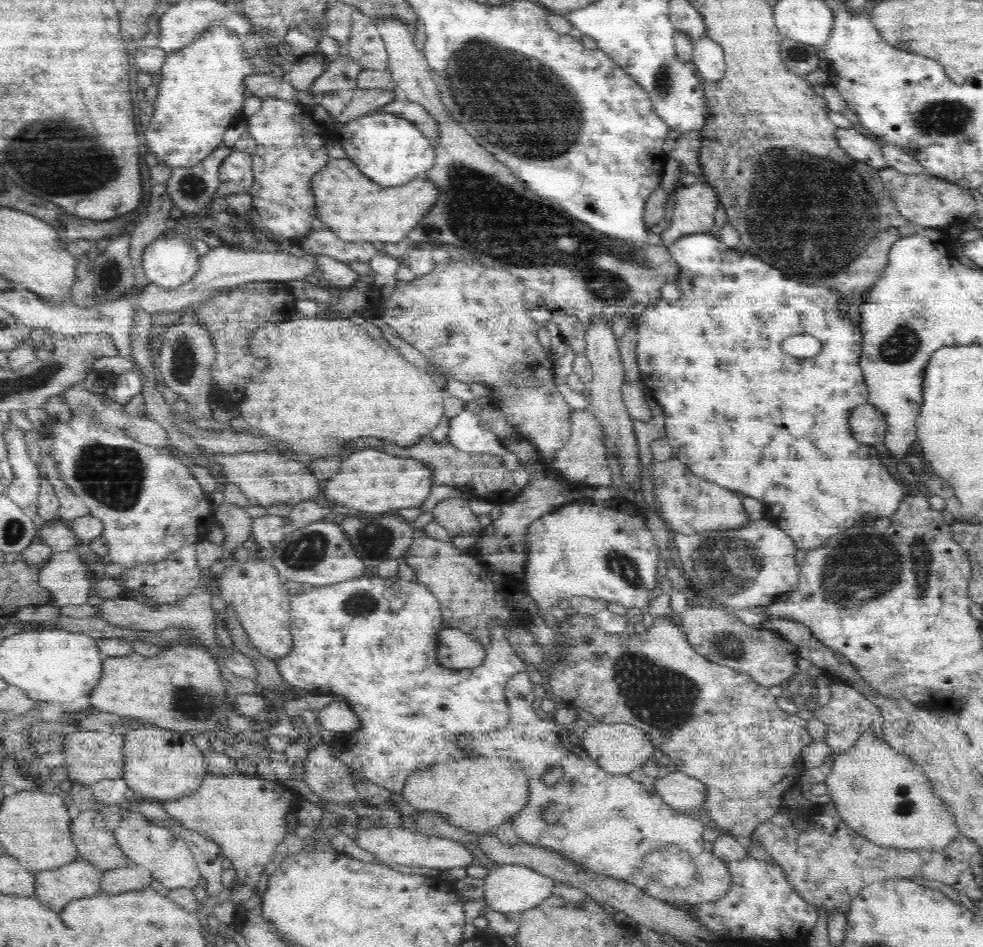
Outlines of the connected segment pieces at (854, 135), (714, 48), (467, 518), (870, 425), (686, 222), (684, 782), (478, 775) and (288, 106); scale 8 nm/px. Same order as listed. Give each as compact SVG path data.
M837 128L834 133L838 144L857 161L868 165L872 170L888 167L888 160L883 155L882 147L856 129Z
M702 37L694 42L694 53L692 63L702 82L718 82L724 78L726 72L726 61L723 48L711 38Z
M446 498L439 502L431 513L434 520L447 530L450 538L474 530L481 532L484 527L478 521L478 516L472 513L468 500L461 498Z
M866 403L852 411L849 418L849 429L859 443L875 445L883 442L887 422L878 408Z
M697 181L674 193L673 199L673 216L669 226L660 234L664 245L669 246L688 234L711 232L716 208L720 205L713 186Z
M672 772L665 778L650 780L648 784L655 786L655 794L665 804L678 811L697 815L698 810L705 807L706 785L682 772Z
M471 754L464 756L464 760L456 760L456 764L437 763L413 773L404 784L401 798L418 812L440 813L448 824L480 835L494 833L500 824L511 822L528 805L529 787L519 764L506 758Z
M264 96L261 98L260 110L248 118L247 130L256 141L257 153L251 155L254 182L250 188L253 208L258 212L261 222L270 228L277 240L286 242L292 238L302 237L312 230L311 224L316 218L315 200L311 191L311 180L329 162L330 158L324 148L324 139L320 127L305 107L281 98Z

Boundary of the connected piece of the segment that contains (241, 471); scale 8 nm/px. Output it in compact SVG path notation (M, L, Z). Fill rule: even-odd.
M264 450L264 452L242 452L242 454L212 454L213 460L217 462L221 474L227 481L236 484L245 494L252 506L270 506L284 503L295 505L299 502L315 499L318 494L322 494L318 487L318 474L310 474L304 464L295 461L294 458L287 457L277 450Z

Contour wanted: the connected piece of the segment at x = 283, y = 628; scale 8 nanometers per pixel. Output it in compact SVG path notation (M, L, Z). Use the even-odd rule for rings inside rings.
M264 561L238 562L226 566L220 578L214 582L221 599L236 613L242 628L251 643L268 658L281 659L292 648L290 620L290 594L284 586L284 579L278 571Z

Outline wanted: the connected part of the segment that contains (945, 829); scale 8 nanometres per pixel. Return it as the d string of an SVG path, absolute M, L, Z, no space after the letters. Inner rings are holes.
M874 734L860 736L847 752L833 755L830 764L832 772L824 783L838 815L846 826L874 844L939 851L960 834L955 816L942 798L934 795L923 769Z

